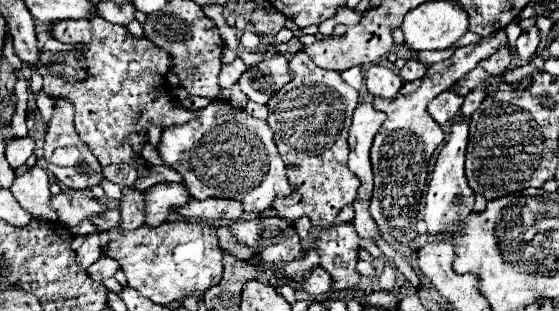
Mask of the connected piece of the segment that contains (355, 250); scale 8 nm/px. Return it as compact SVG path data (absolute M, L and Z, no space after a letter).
M353 222L325 228L313 242L313 250L319 252L319 266L325 268L333 278L335 292L353 290L361 274L355 270L359 260L359 236Z

